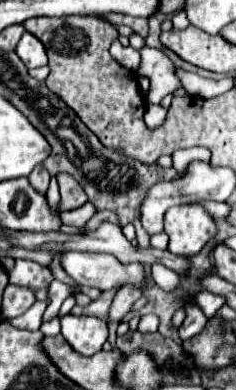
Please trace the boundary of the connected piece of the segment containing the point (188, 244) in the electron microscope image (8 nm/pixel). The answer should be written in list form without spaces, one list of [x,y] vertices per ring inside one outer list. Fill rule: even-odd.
[[[175,206],[165,214],[165,232],[169,234],[169,252],[195,256],[217,236],[217,224],[203,206]]]

